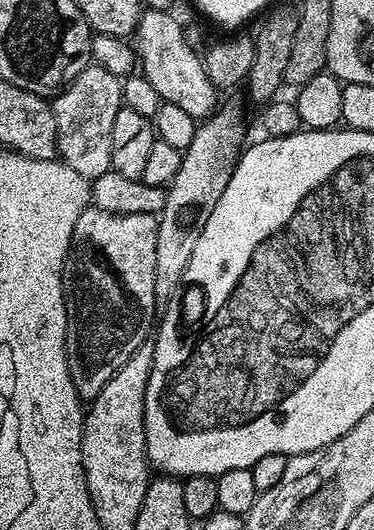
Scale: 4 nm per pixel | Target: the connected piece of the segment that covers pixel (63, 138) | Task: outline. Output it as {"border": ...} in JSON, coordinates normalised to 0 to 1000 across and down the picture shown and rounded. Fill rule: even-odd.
{"border":[[[241,121],[144,183],[152,187],[139,187],[160,304],[201,317],[211,332],[246,340],[294,326],[302,309],[297,242],[307,236],[307,211],[329,198],[324,158],[326,149],[316,142],[286,136],[286,128],[273,125]]]}

